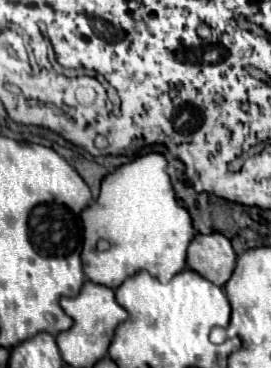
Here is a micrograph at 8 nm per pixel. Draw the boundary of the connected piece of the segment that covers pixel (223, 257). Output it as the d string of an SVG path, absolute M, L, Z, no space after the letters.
M219 232L195 234L187 248L187 266L215 286L223 286L235 268L235 252Z

